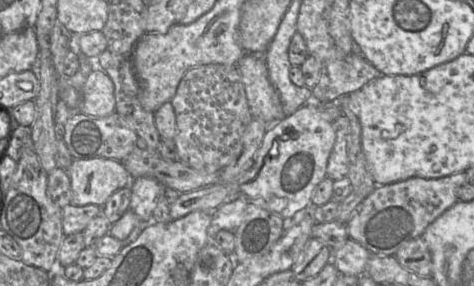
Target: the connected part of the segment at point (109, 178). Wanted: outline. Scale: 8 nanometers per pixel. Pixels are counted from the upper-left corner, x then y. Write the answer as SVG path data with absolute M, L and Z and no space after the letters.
M107 158L74 159L68 171L71 180L71 204L102 207L119 189L133 181L124 165Z

